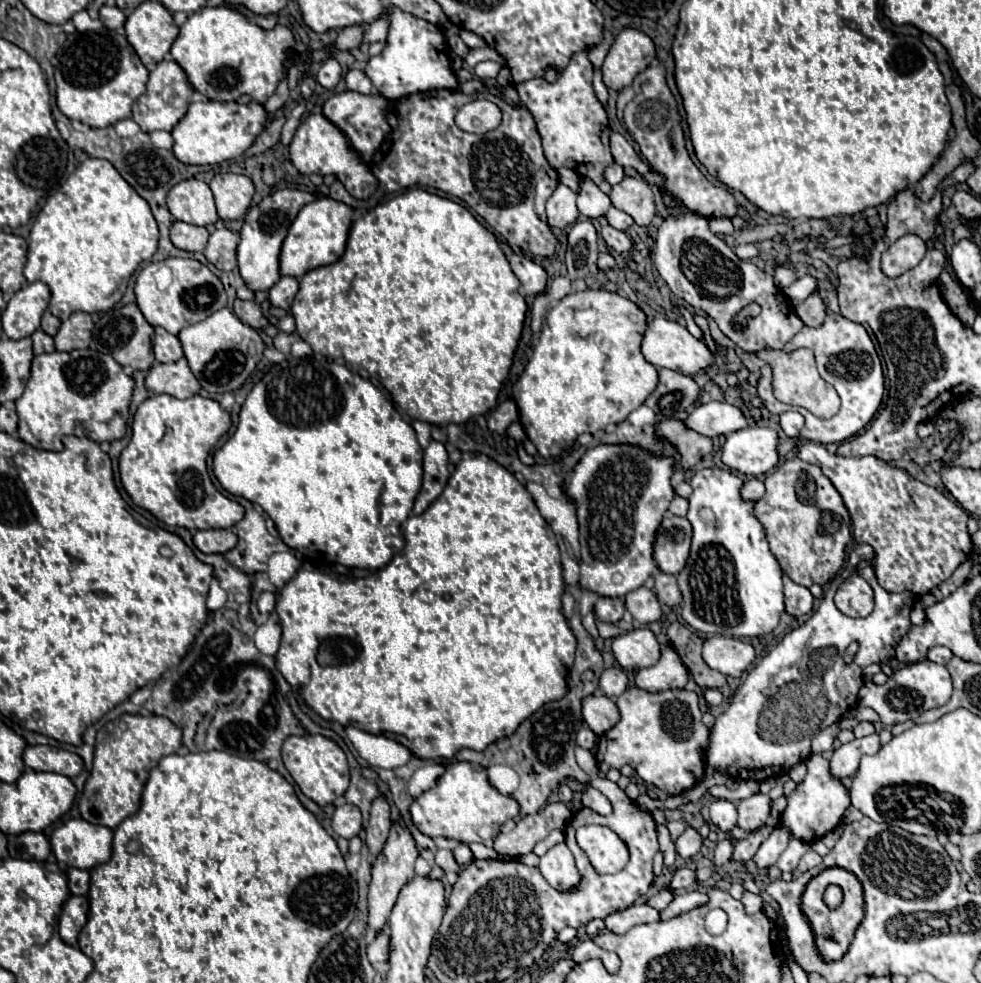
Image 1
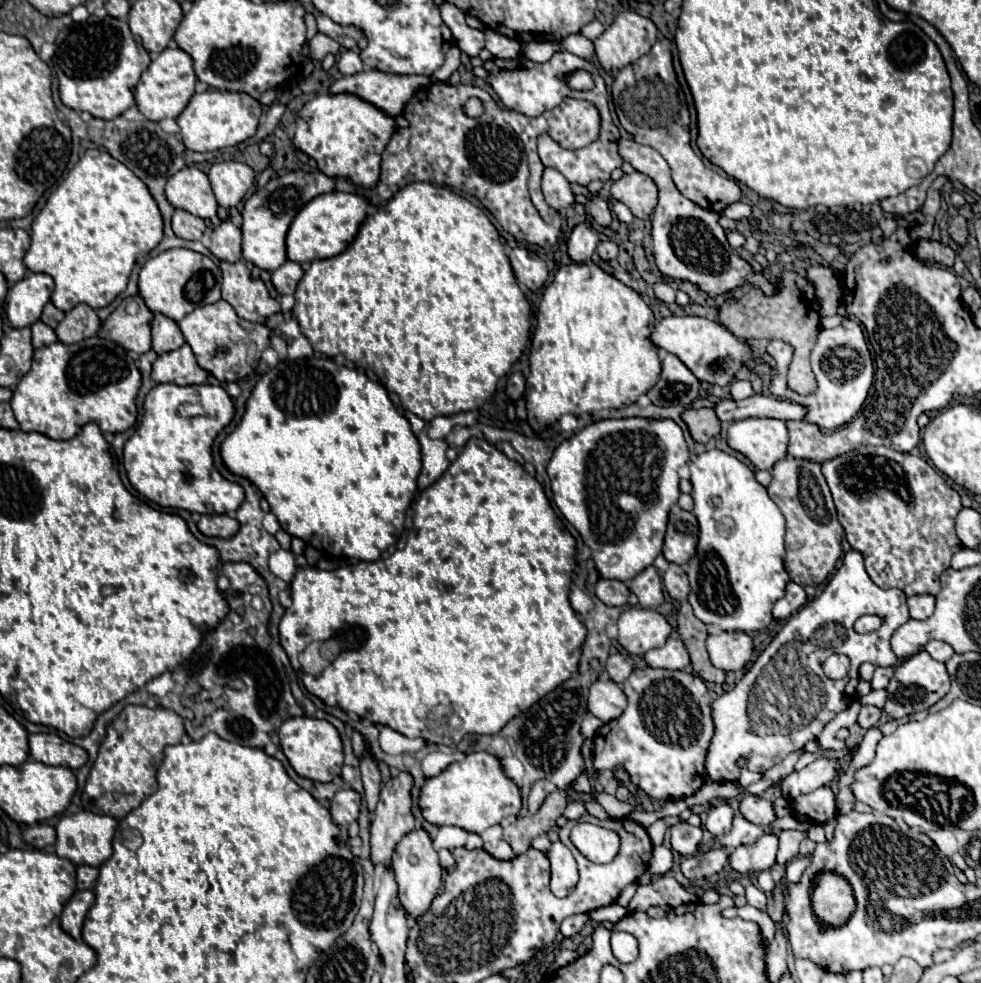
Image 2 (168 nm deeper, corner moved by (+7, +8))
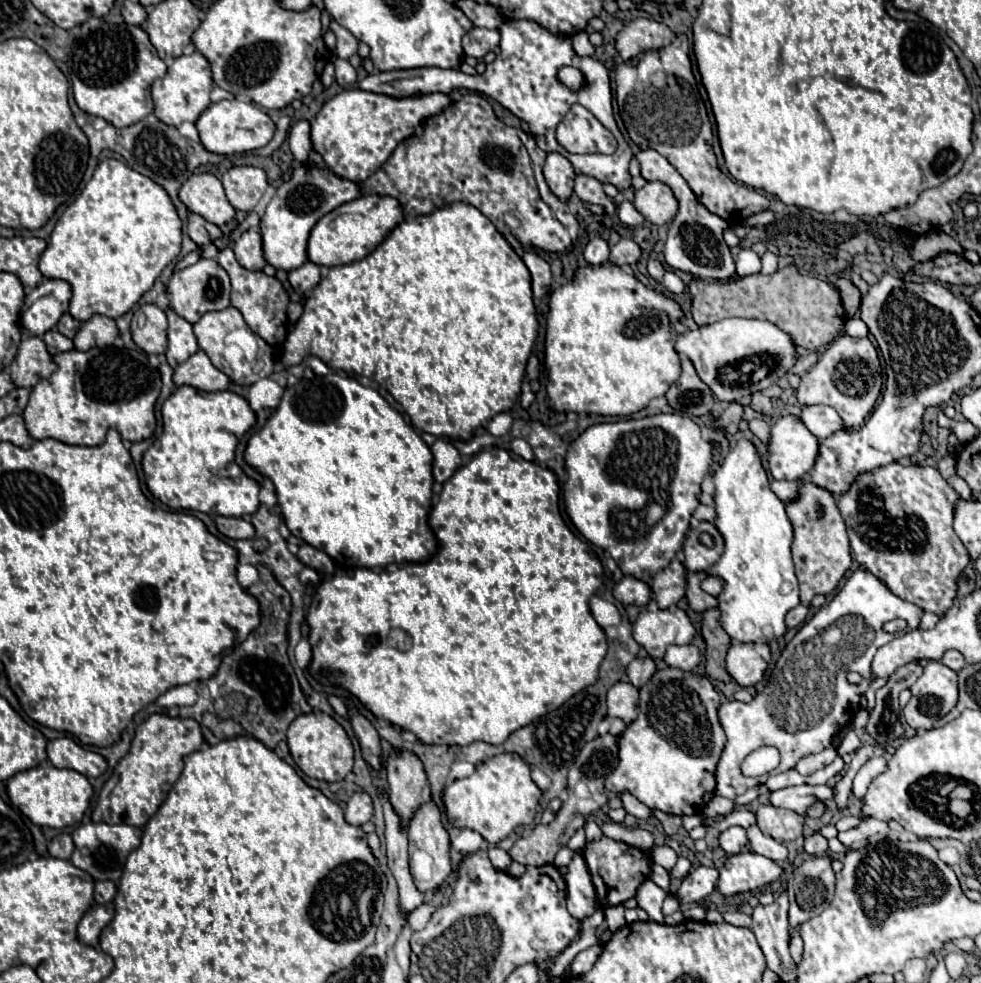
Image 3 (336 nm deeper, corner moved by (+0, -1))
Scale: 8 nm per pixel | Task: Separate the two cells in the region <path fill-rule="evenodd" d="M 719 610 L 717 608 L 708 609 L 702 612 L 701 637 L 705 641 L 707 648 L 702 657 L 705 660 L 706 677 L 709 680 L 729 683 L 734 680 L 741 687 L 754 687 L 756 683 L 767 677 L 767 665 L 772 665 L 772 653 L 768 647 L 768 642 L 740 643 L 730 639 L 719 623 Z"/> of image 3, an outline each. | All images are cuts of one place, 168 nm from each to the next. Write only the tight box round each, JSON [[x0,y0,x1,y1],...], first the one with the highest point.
[[700,608,732,683],[725,640,772,687]]

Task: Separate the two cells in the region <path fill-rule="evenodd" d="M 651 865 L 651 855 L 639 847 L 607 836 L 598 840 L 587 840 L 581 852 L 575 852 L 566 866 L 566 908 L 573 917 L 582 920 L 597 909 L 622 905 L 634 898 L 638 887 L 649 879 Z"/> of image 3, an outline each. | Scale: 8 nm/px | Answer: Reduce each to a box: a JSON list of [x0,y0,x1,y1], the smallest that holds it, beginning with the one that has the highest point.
[[581,836,653,908],[566,852,600,920]]

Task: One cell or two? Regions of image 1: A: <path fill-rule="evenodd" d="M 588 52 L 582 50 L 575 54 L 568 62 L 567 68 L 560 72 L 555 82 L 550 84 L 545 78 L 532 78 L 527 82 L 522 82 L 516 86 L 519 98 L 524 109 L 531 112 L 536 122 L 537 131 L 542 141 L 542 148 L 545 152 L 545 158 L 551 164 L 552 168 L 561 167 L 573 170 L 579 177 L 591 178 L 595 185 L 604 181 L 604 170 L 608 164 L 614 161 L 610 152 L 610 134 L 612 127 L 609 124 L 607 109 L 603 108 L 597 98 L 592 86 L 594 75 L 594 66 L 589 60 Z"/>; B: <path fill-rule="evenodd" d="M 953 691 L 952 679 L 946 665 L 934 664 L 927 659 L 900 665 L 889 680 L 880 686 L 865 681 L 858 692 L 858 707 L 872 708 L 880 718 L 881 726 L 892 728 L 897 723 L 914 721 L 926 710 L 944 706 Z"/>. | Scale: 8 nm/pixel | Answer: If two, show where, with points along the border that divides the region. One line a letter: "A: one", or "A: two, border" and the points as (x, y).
A: one
B: one

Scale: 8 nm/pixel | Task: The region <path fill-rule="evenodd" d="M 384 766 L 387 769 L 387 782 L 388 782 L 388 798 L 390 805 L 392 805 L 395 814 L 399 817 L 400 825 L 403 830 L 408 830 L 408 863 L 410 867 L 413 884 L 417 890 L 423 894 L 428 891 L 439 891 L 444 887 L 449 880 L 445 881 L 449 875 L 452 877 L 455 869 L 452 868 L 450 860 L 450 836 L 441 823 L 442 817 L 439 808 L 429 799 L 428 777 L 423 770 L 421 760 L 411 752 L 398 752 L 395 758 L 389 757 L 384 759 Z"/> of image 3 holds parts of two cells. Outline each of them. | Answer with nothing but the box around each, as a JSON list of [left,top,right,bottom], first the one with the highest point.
[[384,752,429,830],[408,799,456,894]]

